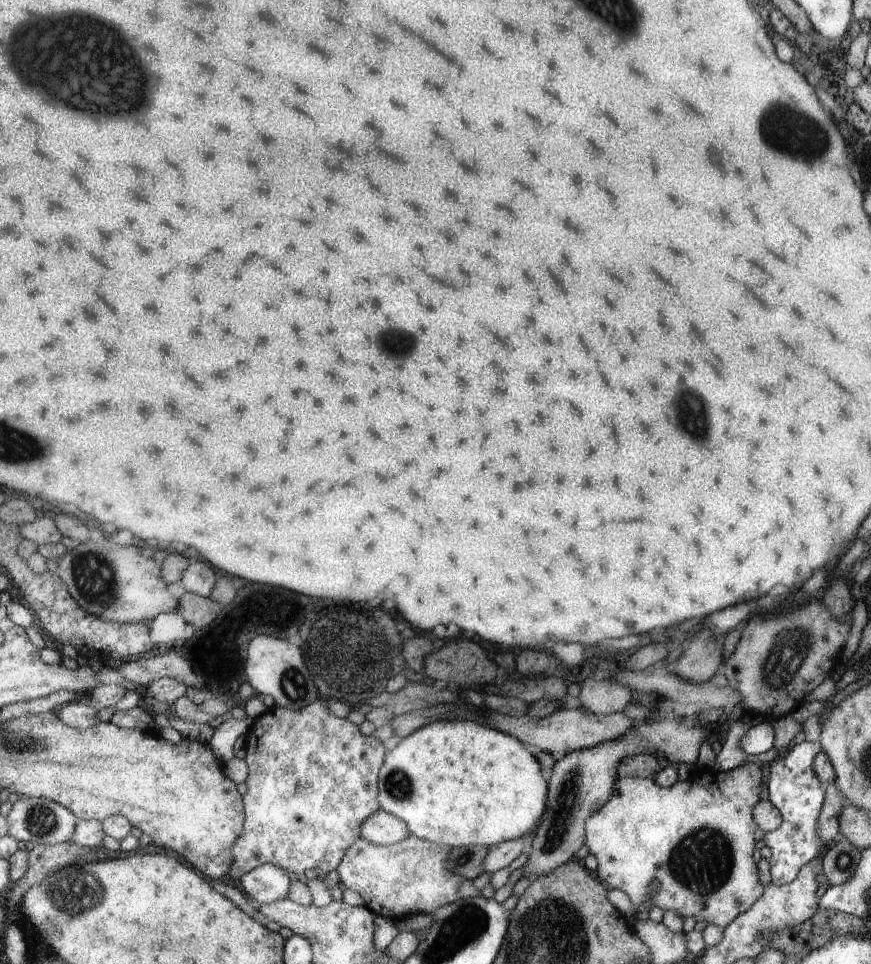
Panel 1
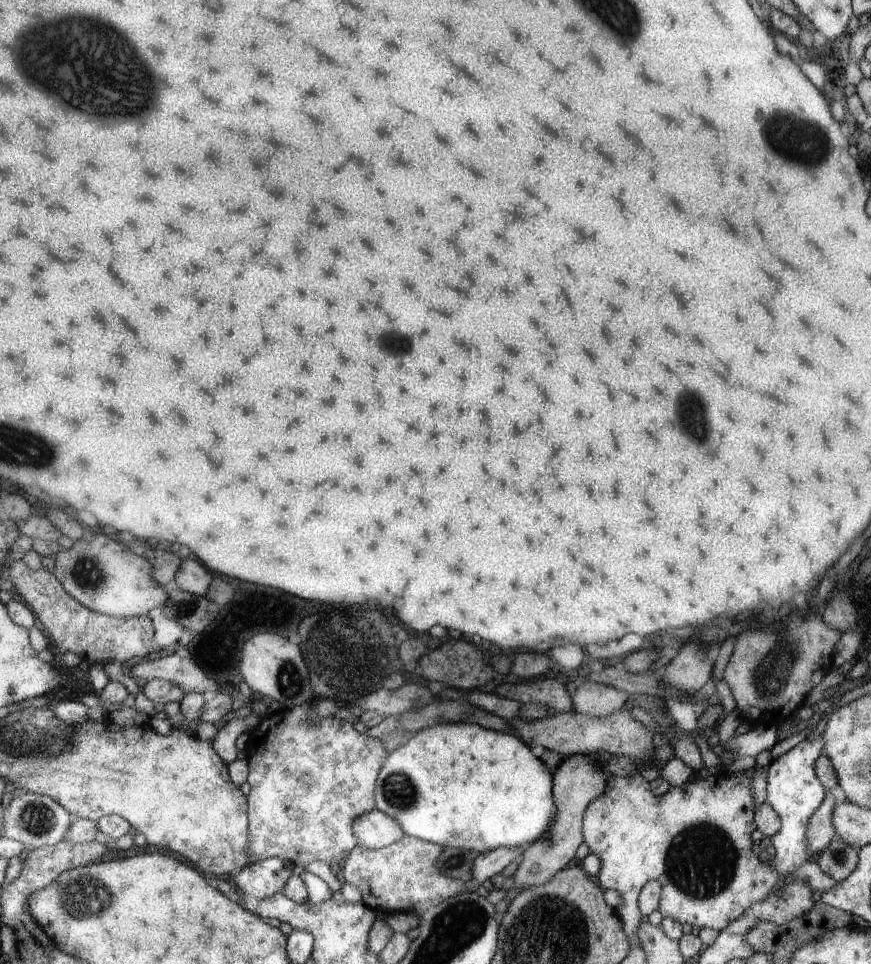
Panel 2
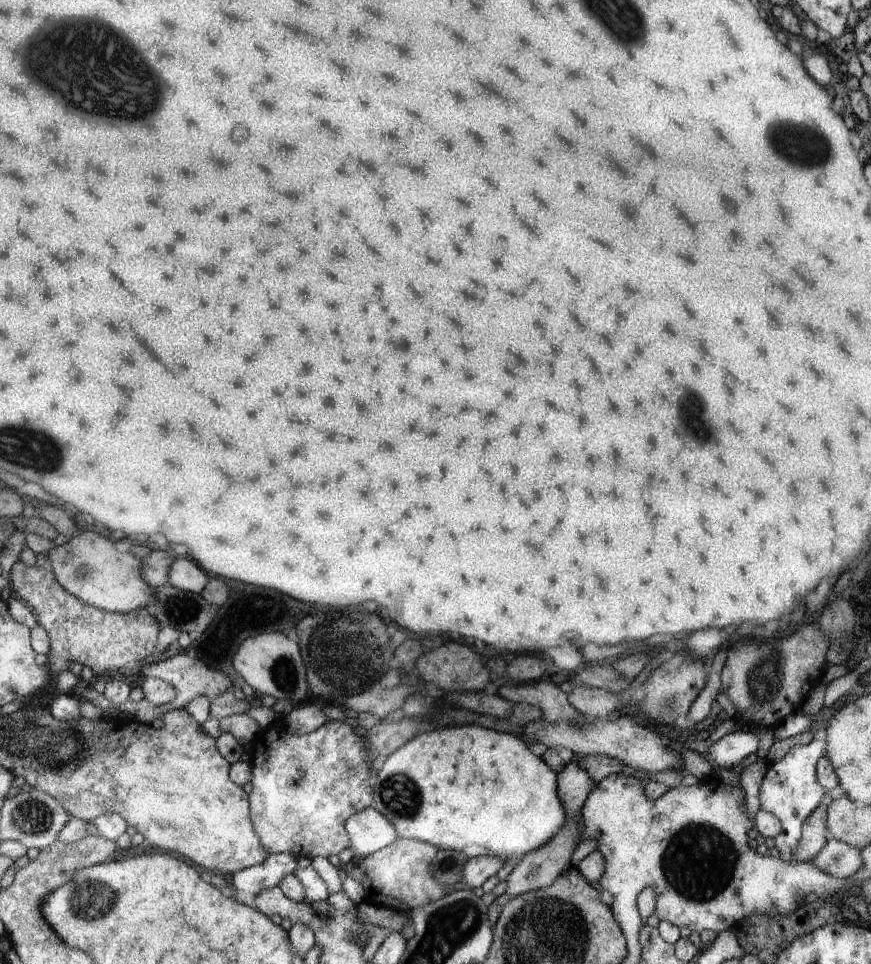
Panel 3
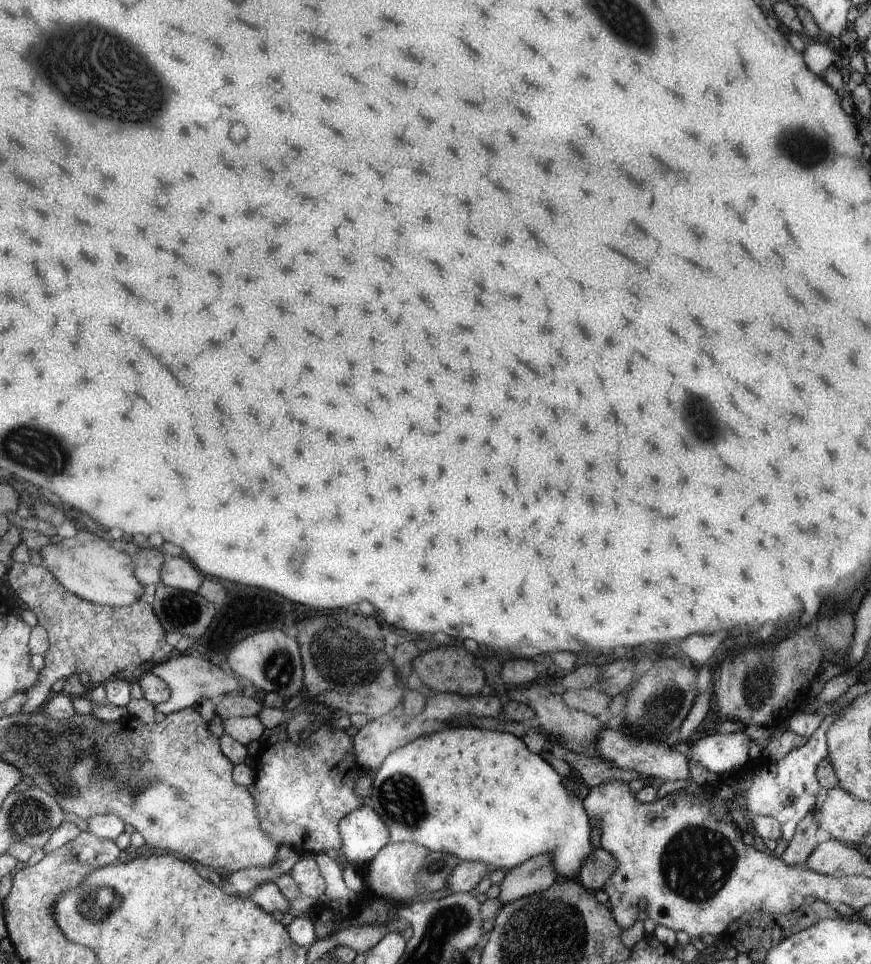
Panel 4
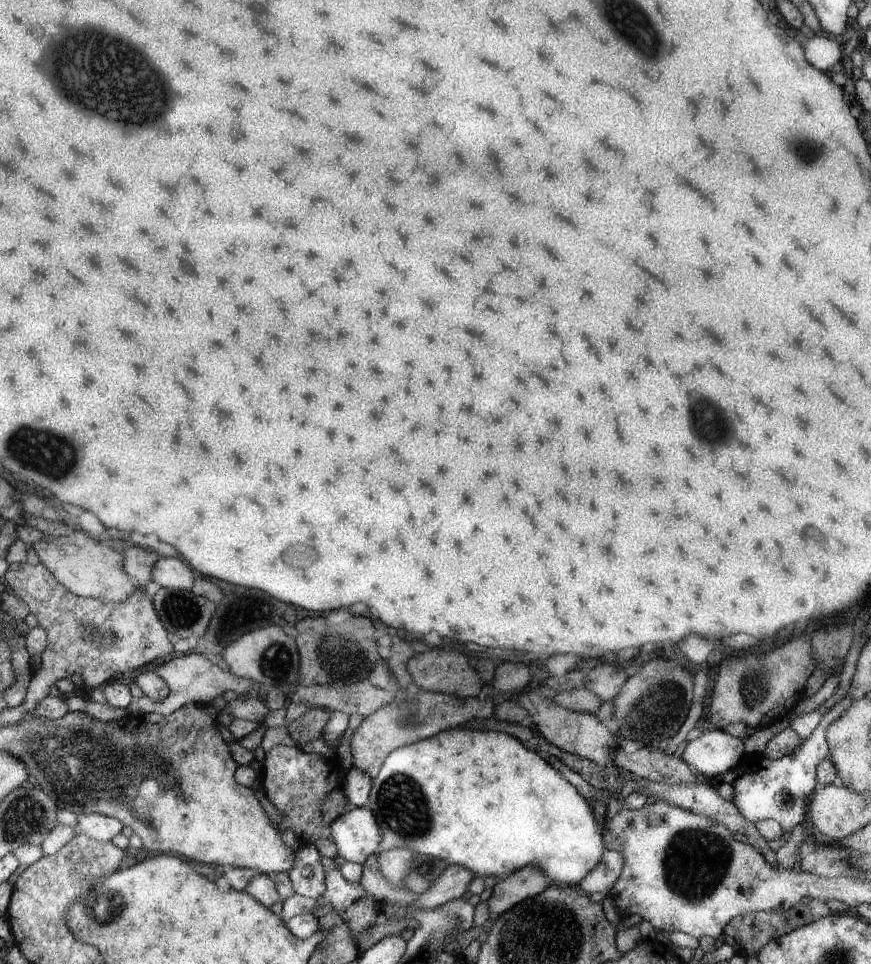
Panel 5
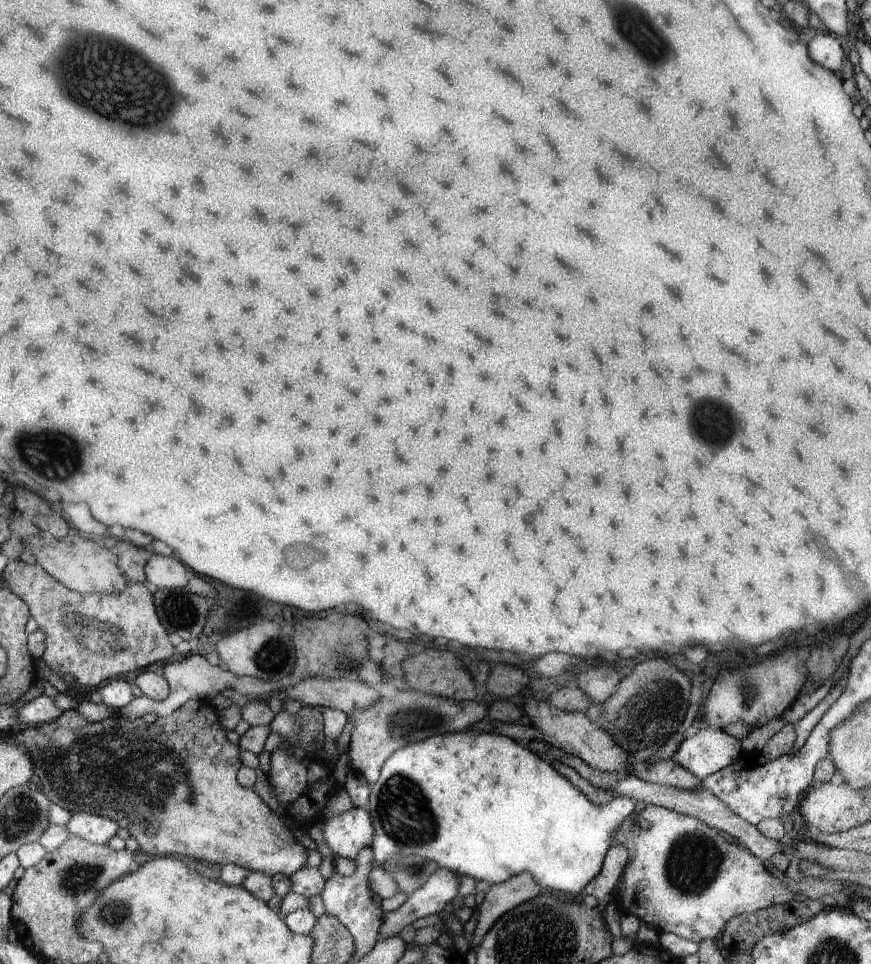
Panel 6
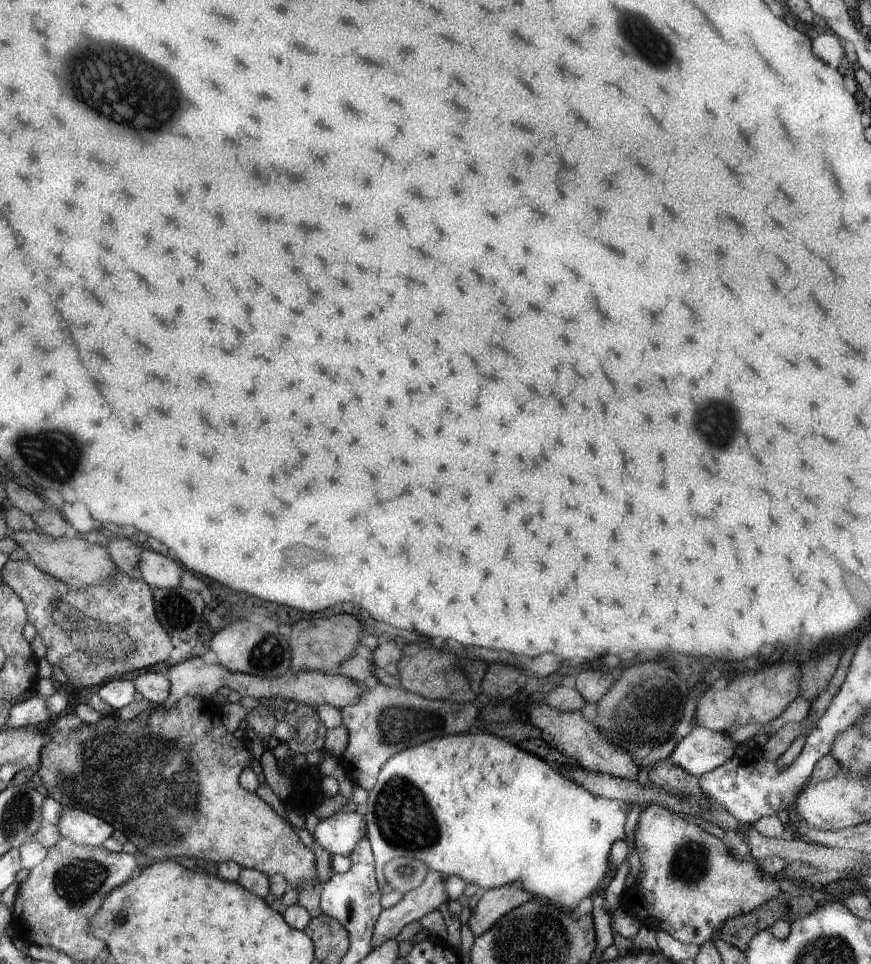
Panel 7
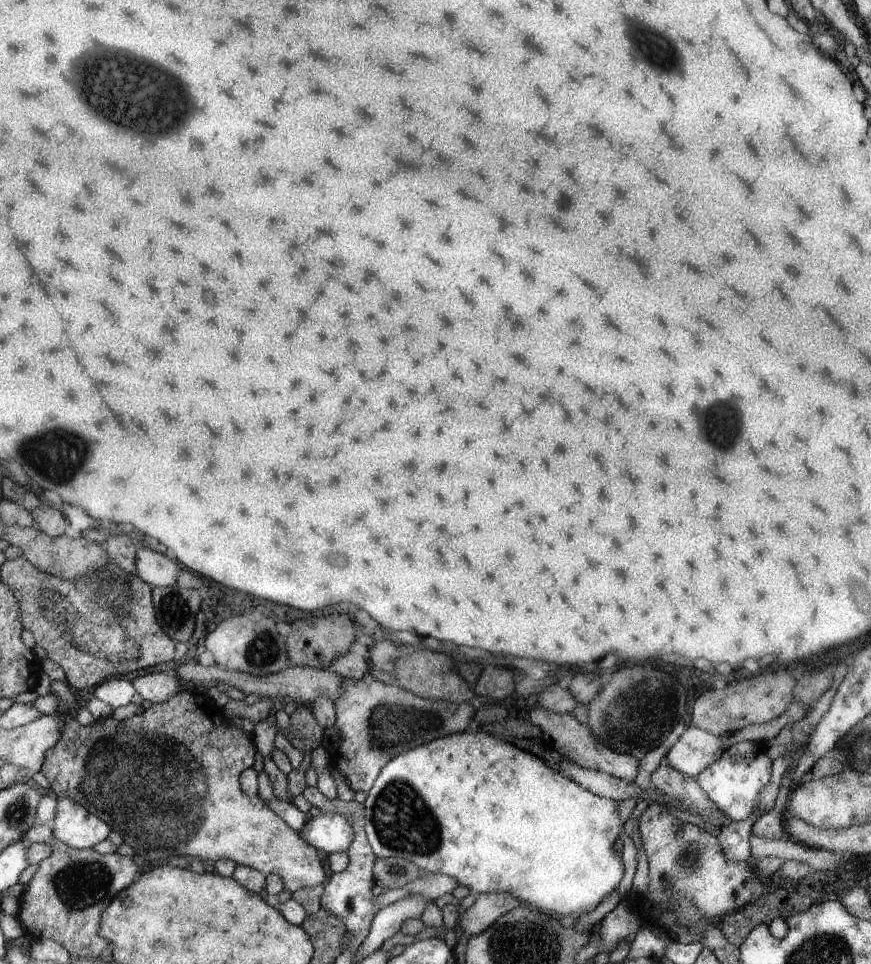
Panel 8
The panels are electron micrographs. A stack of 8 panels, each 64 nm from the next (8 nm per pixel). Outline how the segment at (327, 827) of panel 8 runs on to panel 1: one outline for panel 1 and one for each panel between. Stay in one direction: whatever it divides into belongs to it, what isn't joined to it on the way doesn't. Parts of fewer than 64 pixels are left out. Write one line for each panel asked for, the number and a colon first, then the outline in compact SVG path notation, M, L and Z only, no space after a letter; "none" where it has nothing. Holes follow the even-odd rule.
1: M377 810L373 816L363 820L359 832L361 832L359 840L367 840L373 846L391 846L411 836L403 820L381 810Z
2: M375 808L371 812L365 812L357 820L353 820L351 828L353 828L355 838L359 840L357 846L361 846L365 850L387 848L405 836L403 830L399 828L399 824L391 816L375 810Z
3: M371 806L349 816L345 820L345 830L349 836L349 850L353 852L353 858L371 856L397 840L395 828Z
4: M367 804L343 816L337 824L341 836L339 862L365 868L373 856L389 844L389 832L381 818Z
5: M349 808L331 822L329 842L337 846L337 860L361 864L369 854L375 854L381 842L381 830L371 810Z
6: M351 808L343 814L323 820L321 838L331 850L333 858L355 860L361 848L367 848L373 840L373 824L365 810Z
7: M335 812L319 820L311 832L311 840L329 852L329 856L349 856L357 842L365 838L363 818L357 814Z

